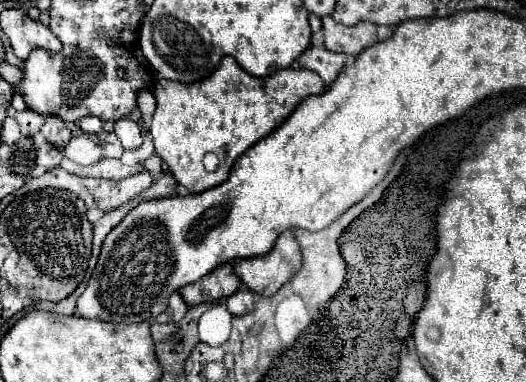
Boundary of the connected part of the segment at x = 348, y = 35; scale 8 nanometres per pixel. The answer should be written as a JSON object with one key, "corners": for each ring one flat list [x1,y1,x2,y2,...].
{"corners":[[323,17,323,33,325,33,325,47,331,51,343,51,349,55,357,55,365,47,377,41,375,33,377,27,369,21,361,21,357,25,341,25,333,21,333,17]]}

